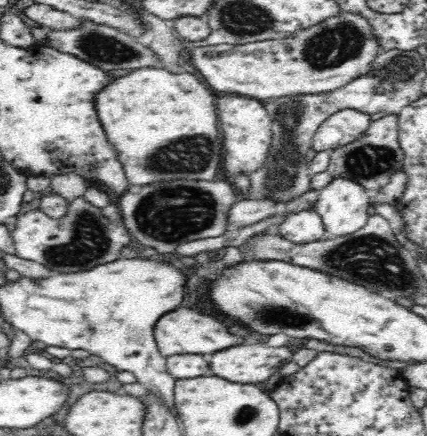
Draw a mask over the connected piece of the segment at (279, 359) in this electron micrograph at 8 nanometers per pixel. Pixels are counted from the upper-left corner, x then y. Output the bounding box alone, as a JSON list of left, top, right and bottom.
[211,345,293,384]

